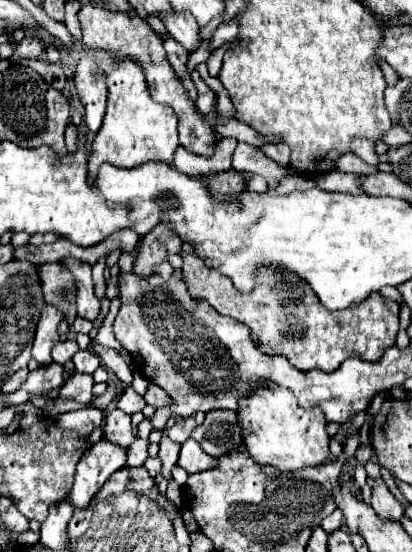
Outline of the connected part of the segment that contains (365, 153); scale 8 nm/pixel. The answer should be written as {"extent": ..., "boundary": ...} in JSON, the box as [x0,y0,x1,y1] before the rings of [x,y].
{"extent":[351,138,379,164],"boundary":[[[355,138],[351,142],[351,152],[355,152],[367,164],[377,164],[379,162],[379,158],[375,154],[375,142],[371,142],[367,138]]]}

